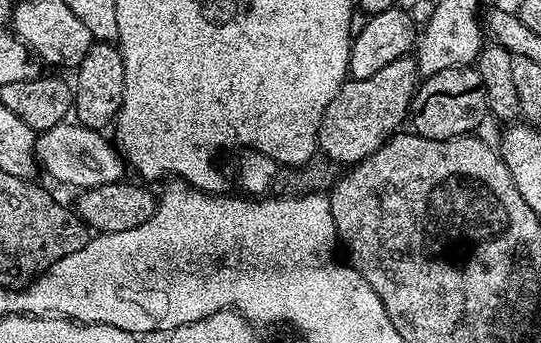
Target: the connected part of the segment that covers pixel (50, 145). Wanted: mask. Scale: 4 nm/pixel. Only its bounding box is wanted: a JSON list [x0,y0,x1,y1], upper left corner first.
[35,120,125,191]

